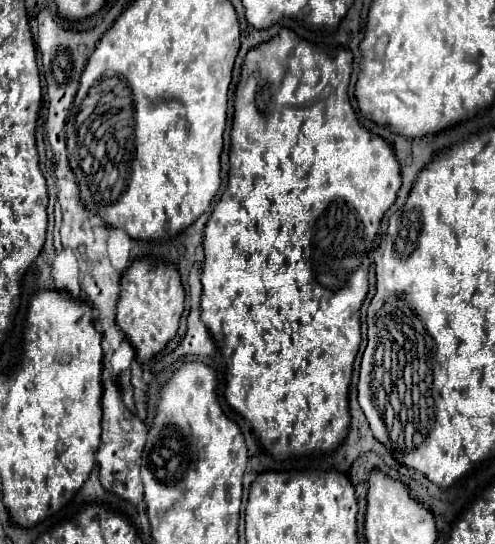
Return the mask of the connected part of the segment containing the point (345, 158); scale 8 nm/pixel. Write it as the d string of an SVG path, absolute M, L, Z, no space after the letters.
M280 29L280 33L276 37L272 37L270 41L266 43L260 43L256 47L252 47L246 55L246 61L242 65L242 77L240 77L240 83L236 87L236 95L238 95L238 101L234 101L234 127L232 127L232 135L230 135L230 145L232 145L232 151L230 151L230 179L228 179L228 189L226 193L222 195L220 203L214 207L208 223L204 228L203 237L203 251L204 251L204 267L202 267L202 315L204 317L204 323L208 325L212 337L218 341L218 347L226 359L226 365L228 365L228 385L226 385L226 401L230 403L232 409L236 409L238 413L242 413L254 427L256 435L260 437L260 443L262 447L272 453L274 457L278 459L286 459L290 455L296 455L296 453L310 453L310 451L332 451L336 449L342 439L346 437L346 431L348 431L348 425L350 425L350 413L348 413L348 385L350 385L350 375L352 375L352 363L354 363L354 357L358 353L358 347L360 347L360 307L368 295L368 267L370 267L370 259L368 259L368 253L372 251L372 243L378 235L378 227L380 227L380 219L382 215L392 207L392 203L396 201L396 195L398 195L398 189L402 185L400 181L400 163L396 161L396 153L392 149L392 145L384 139L384 137L378 137L374 133L370 133L368 129L364 129L354 113L354 107L348 99L348 83L350 83L350 75L352 75L352 53L348 49L338 49L334 55L327 53L325 48L321 46L308 43L292 29Z

